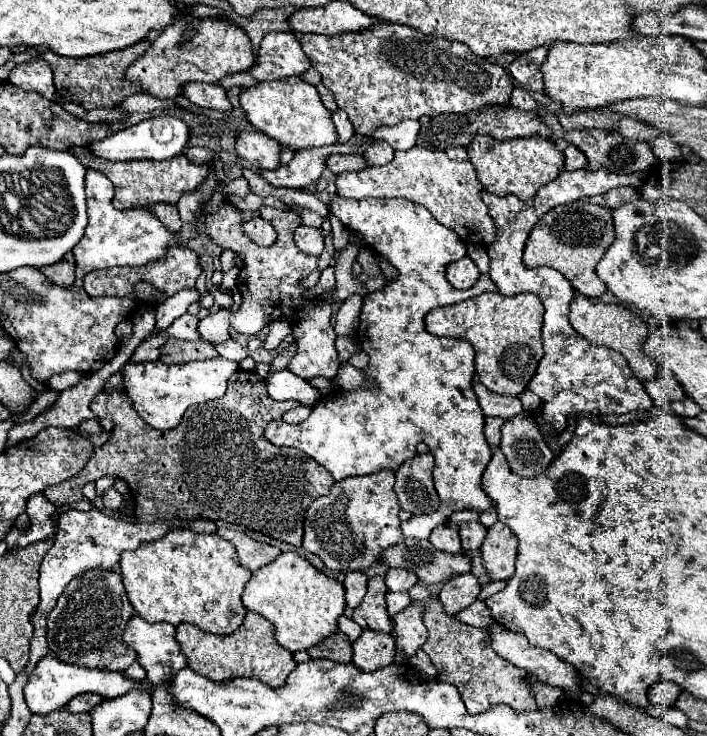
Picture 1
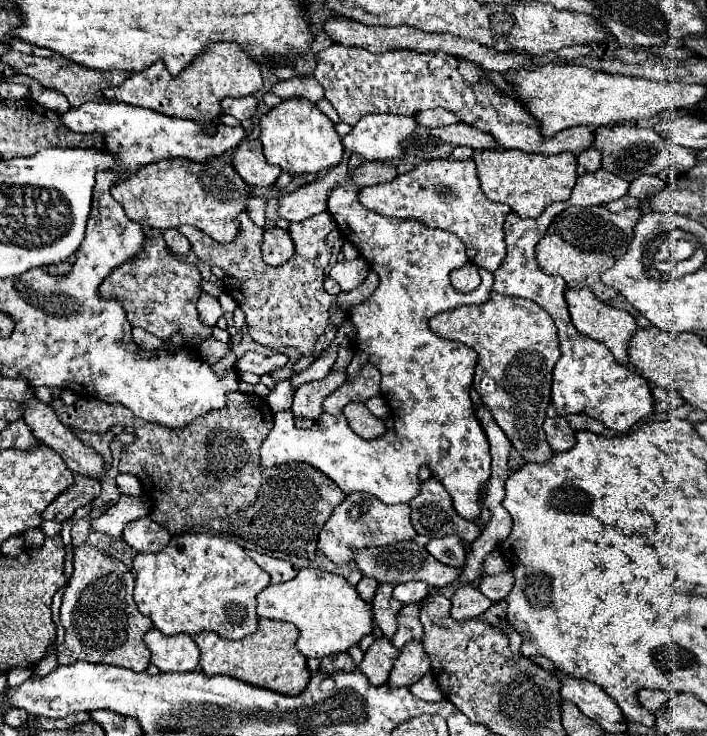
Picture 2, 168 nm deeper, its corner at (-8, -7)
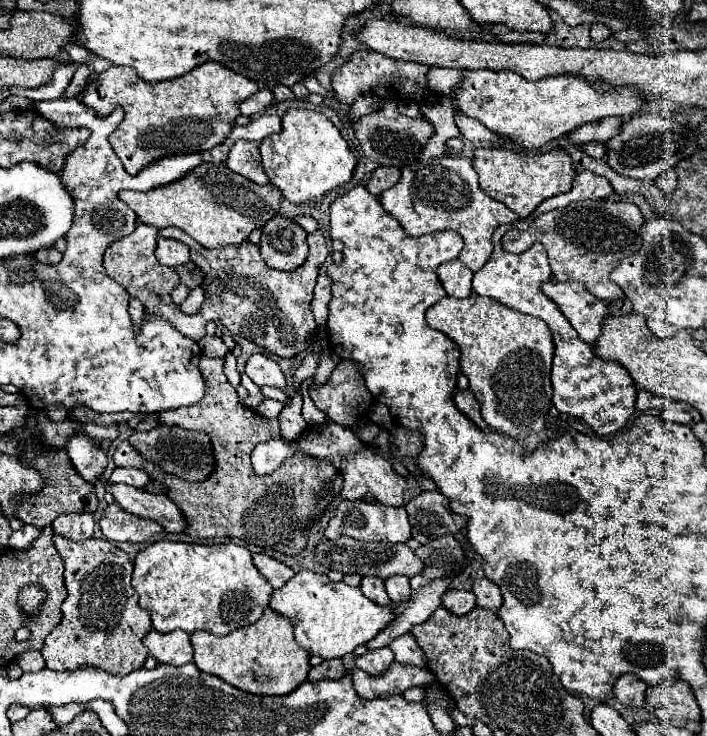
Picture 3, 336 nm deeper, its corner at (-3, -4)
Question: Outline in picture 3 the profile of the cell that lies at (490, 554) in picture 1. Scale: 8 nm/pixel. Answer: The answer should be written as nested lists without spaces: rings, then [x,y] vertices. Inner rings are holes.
[[[481,578],[473,584],[473,594],[477,596],[477,606],[481,608],[487,608],[491,612],[499,610],[503,598],[501,598],[501,592],[499,592],[499,586],[495,582],[491,582],[489,578]]]

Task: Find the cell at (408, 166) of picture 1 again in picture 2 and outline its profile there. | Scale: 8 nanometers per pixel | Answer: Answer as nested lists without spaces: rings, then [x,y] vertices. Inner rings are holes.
[[[444,159],[422,163],[410,173],[398,175],[390,183],[360,189],[360,203],[386,217],[416,219],[432,229],[456,233],[466,245],[470,263],[490,273],[496,271],[506,257],[502,225],[512,209],[504,203],[492,203],[484,197],[476,175],[476,163],[472,159]]]

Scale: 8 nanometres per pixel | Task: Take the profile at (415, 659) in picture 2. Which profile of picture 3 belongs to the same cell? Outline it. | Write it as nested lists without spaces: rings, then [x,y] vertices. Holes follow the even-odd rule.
[[[393,662],[387,672],[379,676],[363,674],[363,670],[357,670],[357,666],[351,670],[353,686],[359,696],[373,700],[373,698],[389,698],[393,694],[403,694],[411,686],[429,686],[433,682],[433,674],[425,668],[417,666],[403,666],[399,662]]]

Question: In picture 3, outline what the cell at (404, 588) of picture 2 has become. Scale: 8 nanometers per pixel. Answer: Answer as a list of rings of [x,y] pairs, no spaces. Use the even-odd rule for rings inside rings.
[[[393,576],[385,580],[385,590],[389,594],[389,598],[399,604],[401,600],[409,598],[411,594],[411,586],[409,586],[409,578],[407,576]]]

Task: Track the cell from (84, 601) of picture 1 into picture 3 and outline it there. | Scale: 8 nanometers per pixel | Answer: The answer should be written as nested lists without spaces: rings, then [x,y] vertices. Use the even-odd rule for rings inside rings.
[[[55,534],[55,548],[61,552],[61,558],[65,562],[67,598],[61,604],[61,612],[63,612],[61,624],[57,626],[57,630],[51,632],[51,636],[47,636],[45,646],[41,648],[47,668],[75,670],[81,666],[97,666],[113,674],[129,674],[141,668],[145,658],[149,656],[149,650],[143,646],[141,640],[151,630],[151,618],[137,604],[137,592],[131,586],[133,564],[129,556],[103,538],[87,538],[81,542],[73,542]]]

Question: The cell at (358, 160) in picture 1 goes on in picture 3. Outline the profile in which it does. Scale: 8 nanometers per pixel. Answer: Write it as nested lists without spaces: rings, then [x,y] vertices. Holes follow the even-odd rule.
[[[379,166],[379,168],[373,170],[373,174],[371,174],[371,178],[367,180],[365,188],[367,188],[371,194],[379,196],[383,190],[389,190],[391,186],[395,186],[397,180],[399,180],[399,176],[401,176],[399,168],[395,168],[395,166]]]

